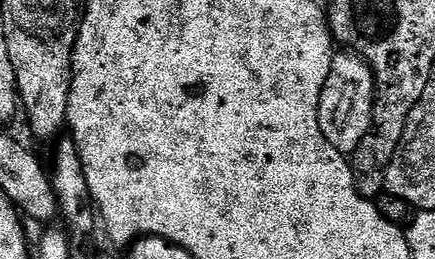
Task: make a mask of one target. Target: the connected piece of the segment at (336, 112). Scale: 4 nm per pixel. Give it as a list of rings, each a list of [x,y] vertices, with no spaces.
[[[337,51],[332,58],[326,86],[322,86],[322,98],[318,106],[318,122],[322,126],[322,134],[326,134],[326,142],[330,142],[334,150],[345,154],[356,152],[372,125],[375,101],[376,78],[367,60],[355,52]]]

